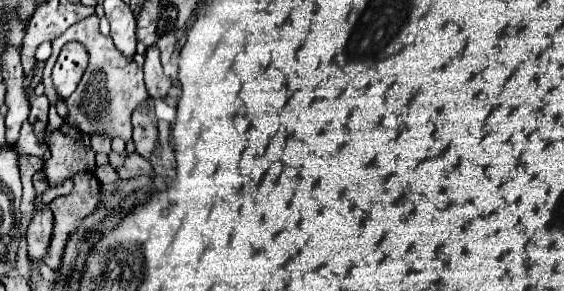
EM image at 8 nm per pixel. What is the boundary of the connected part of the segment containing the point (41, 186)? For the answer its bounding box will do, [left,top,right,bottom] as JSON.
[32,170,49,208]

